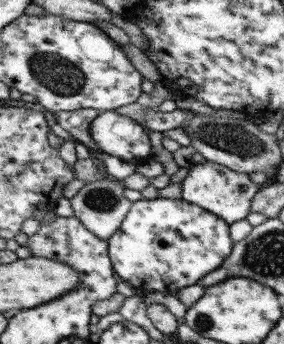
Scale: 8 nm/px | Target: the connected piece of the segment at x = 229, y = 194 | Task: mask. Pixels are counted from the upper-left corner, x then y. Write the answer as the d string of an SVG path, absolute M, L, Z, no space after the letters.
M205 161L203 164L188 163L186 166L189 168L189 172L180 182L181 199L211 212L213 216L221 218L225 224L231 225L233 222L246 218L250 212L251 197L259 190L247 174L233 172L225 166L210 161Z

